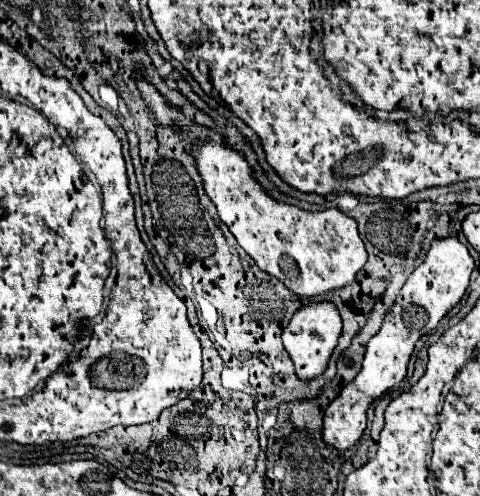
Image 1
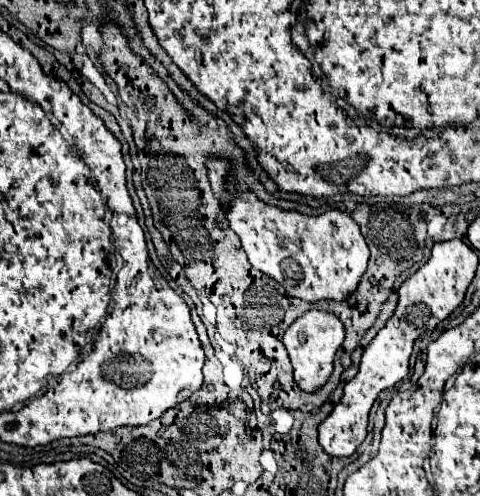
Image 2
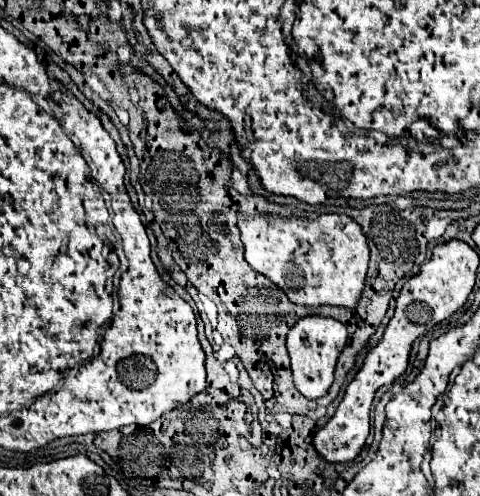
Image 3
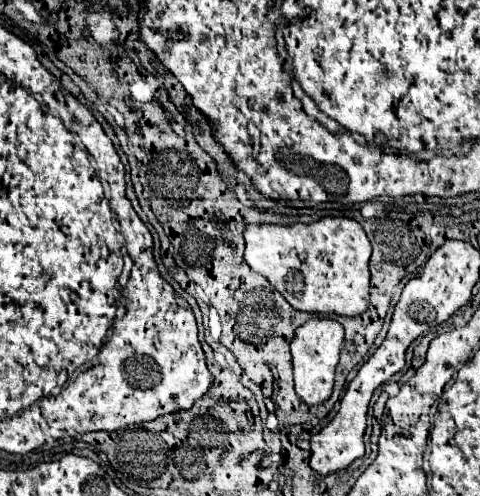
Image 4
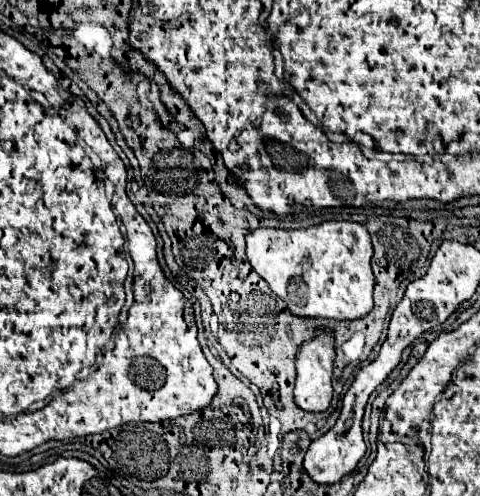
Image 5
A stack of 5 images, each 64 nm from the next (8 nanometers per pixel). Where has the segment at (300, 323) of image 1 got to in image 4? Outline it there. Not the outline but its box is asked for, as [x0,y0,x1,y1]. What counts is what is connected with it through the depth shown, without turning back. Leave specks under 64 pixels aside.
[290,318,344,406]

